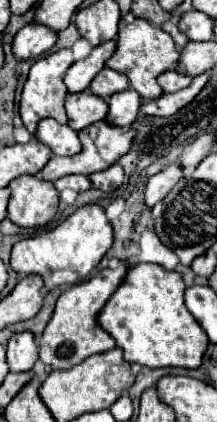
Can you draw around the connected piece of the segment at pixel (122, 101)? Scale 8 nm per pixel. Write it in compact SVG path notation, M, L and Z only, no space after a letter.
M123 90L109 98L109 112L105 122L119 128L129 128L139 114L141 96L135 90Z

